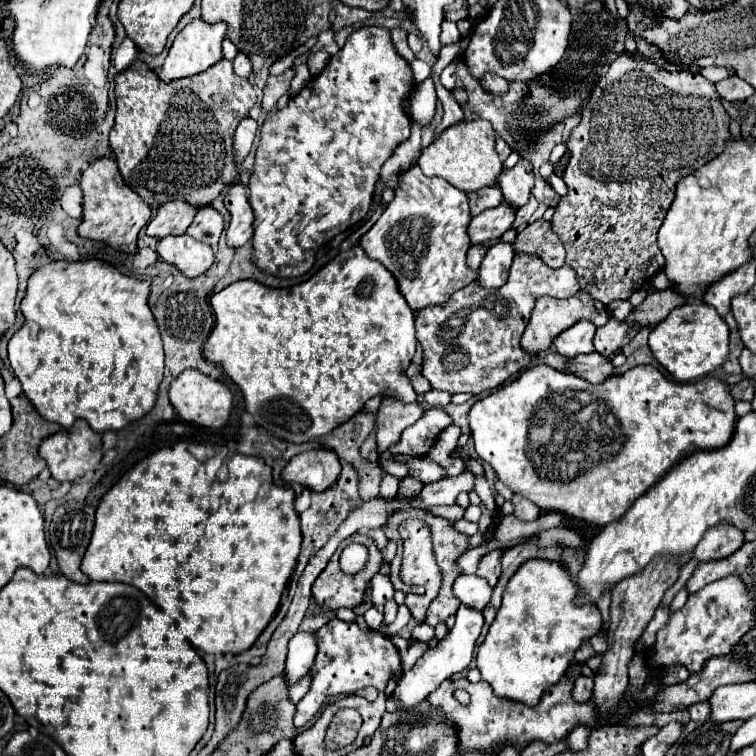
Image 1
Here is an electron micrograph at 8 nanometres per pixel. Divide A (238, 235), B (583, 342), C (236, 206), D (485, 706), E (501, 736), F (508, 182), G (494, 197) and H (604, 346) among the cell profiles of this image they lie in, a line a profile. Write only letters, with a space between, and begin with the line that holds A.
A C
B
D E
F
G
H

